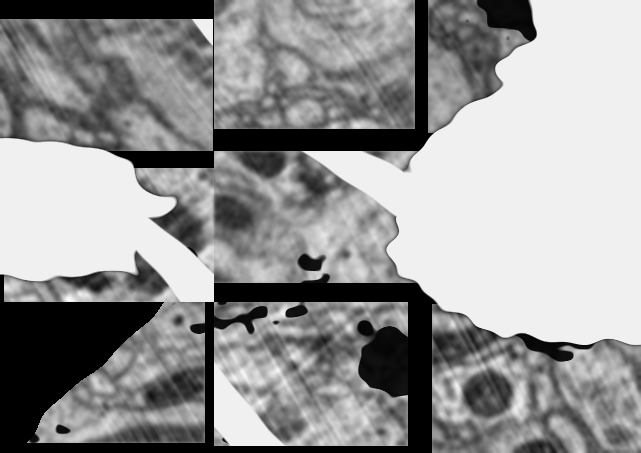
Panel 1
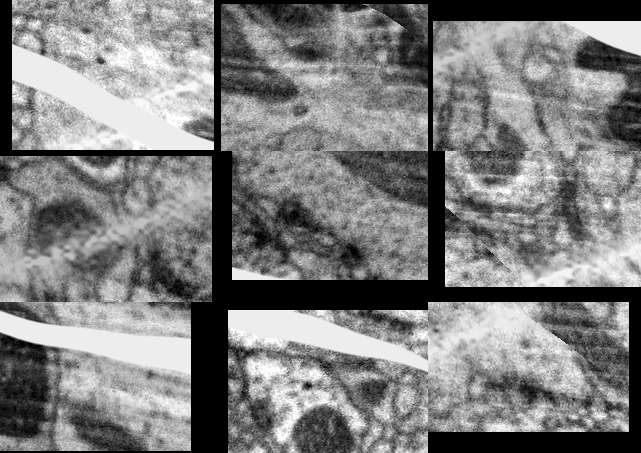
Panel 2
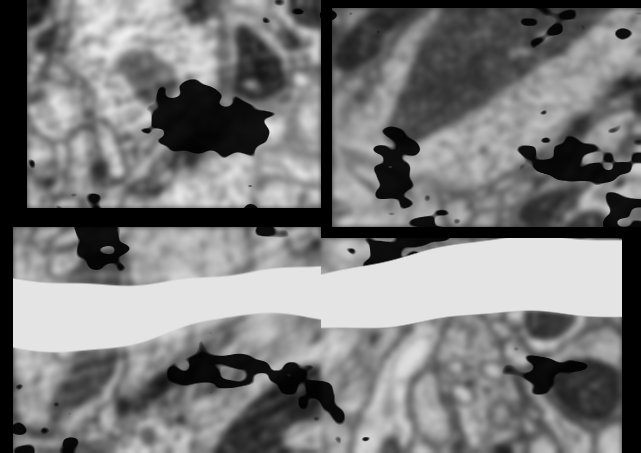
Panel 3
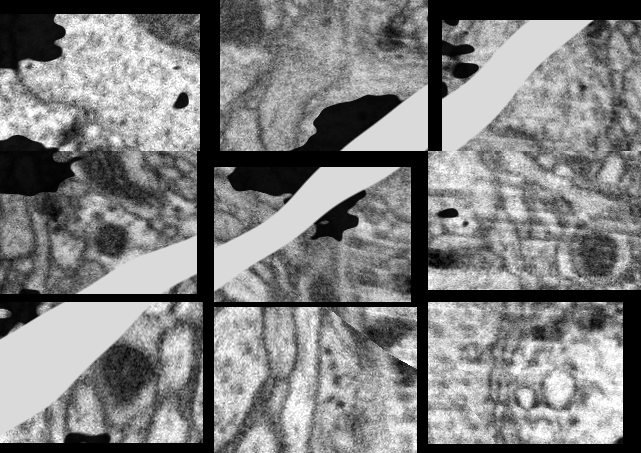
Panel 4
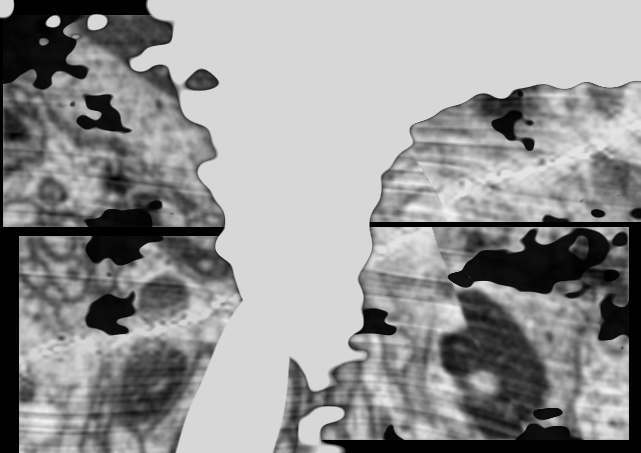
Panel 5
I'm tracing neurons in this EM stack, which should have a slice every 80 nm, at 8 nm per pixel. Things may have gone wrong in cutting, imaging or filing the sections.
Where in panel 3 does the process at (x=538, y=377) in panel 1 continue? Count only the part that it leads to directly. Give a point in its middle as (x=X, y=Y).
(x=516, y=354)

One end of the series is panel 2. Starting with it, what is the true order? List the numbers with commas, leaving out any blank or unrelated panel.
2, 3, 5, 1, 4

